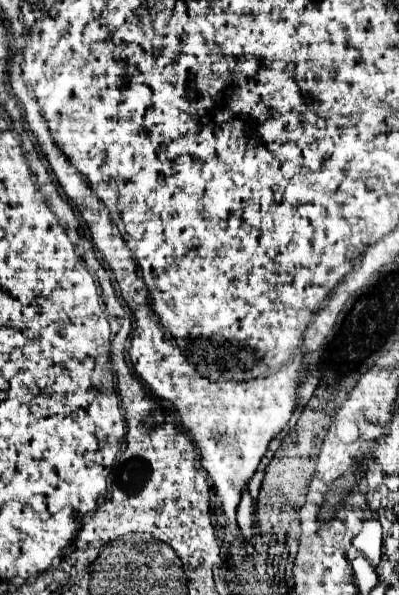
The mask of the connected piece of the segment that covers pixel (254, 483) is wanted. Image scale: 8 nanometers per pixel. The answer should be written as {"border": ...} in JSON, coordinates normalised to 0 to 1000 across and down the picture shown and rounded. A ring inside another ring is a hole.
{"border":[[[662,765],[657,778],[647,782],[647,792],[637,795],[637,802],[632,802],[632,808],[622,812],[622,822],[617,822],[617,825],[647,825],[647,822],[652,822],[652,812],[657,812],[657,802],[662,802],[662,785],[672,782],[677,771],[682,771],[682,765]]]}

